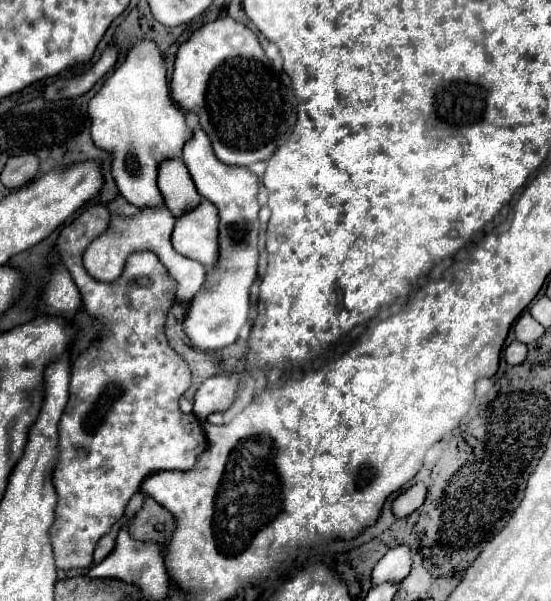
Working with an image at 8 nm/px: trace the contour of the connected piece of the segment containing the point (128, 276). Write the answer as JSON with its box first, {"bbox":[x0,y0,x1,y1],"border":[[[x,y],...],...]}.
{"bbox":[52,238,206,570],"border":[[[58,238],[56,248],[82,294],[84,310],[102,324],[104,336],[98,342],[92,342],[74,360],[70,400],[60,420],[60,460],[54,468],[58,506],[56,522],[52,526],[52,546],[60,570],[90,566],[96,542],[122,518],[128,500],[140,490],[142,478],[158,470],[192,470],[198,454],[206,450],[206,434],[200,420],[184,416],[178,406],[178,396],[192,384],[190,368],[184,358],[170,348],[164,334],[168,310],[176,302],[176,280],[154,252],[134,252],[116,282],[100,284],[82,268],[80,244],[82,238]]]}

